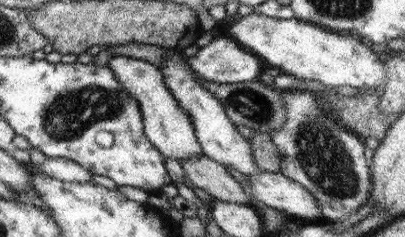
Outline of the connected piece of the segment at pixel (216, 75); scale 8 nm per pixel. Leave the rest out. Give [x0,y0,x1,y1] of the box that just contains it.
[187,35,262,84]

